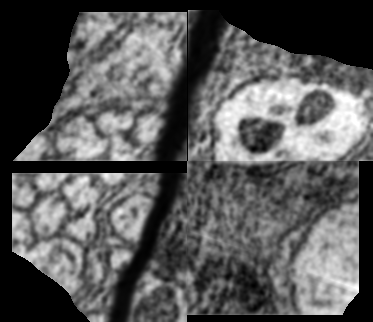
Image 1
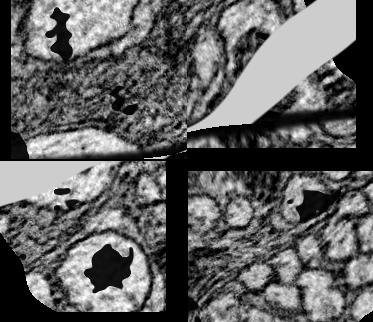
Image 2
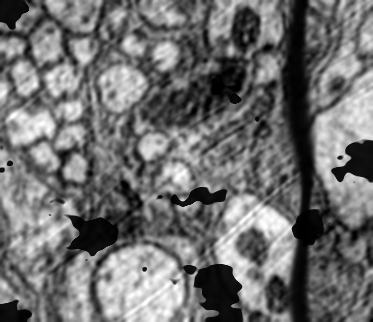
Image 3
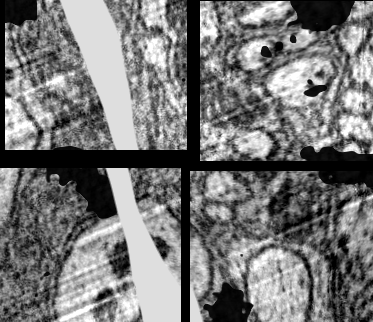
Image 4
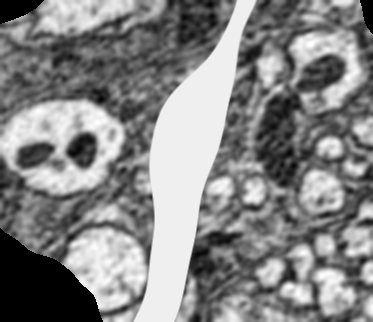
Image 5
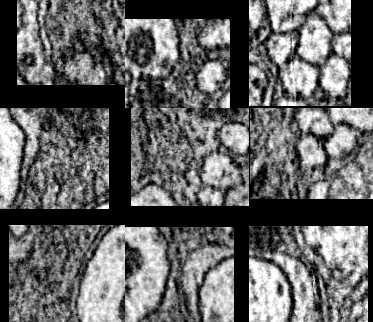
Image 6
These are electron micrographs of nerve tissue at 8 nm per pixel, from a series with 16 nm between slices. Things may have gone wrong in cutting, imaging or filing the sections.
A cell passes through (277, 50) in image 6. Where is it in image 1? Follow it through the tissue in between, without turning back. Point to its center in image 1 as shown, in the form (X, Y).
(82, 229)

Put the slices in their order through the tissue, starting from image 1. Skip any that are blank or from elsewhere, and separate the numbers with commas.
1, 5, 2, 3, 4, 6

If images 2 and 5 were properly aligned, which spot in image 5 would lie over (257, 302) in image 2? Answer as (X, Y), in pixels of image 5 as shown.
(271, 300)

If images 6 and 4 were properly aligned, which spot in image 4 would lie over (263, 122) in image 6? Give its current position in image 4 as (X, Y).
(296, 131)

